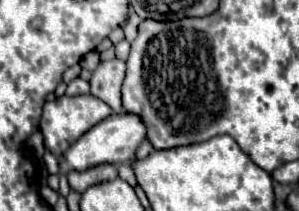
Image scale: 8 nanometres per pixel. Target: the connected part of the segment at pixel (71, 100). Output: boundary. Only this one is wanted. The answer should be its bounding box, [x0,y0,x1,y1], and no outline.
[41,94,113,158]

